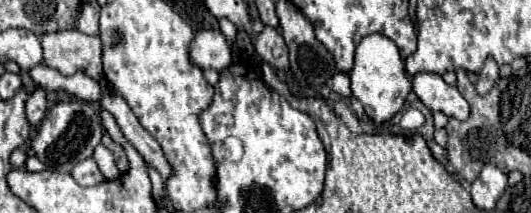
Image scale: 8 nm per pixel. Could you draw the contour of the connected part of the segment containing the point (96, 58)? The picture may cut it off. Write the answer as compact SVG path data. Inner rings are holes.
M71 28L71 30L63 30L63 32L55 32L55 34L43 34L41 44L43 44L43 54L45 54L45 64L49 68L55 68L65 76L85 72L91 78L103 78L103 60L101 60L103 40L99 38L99 34L89 36L77 28Z

